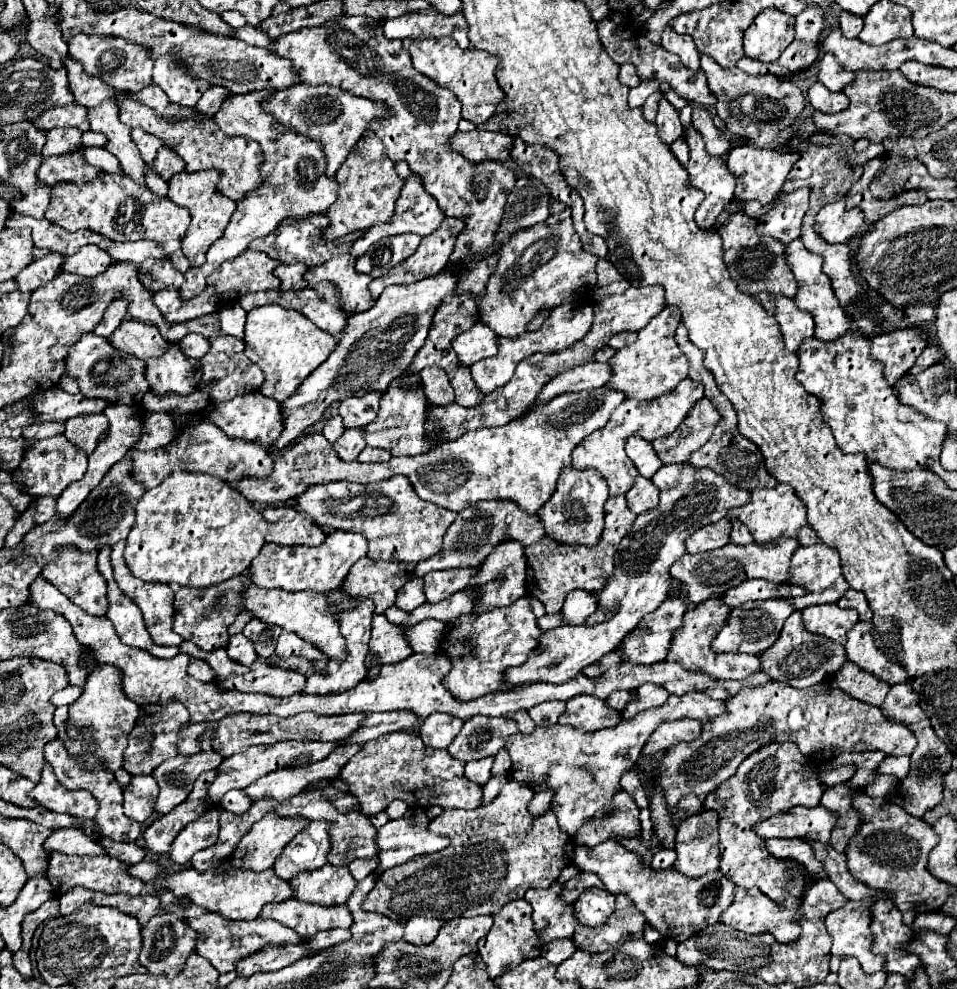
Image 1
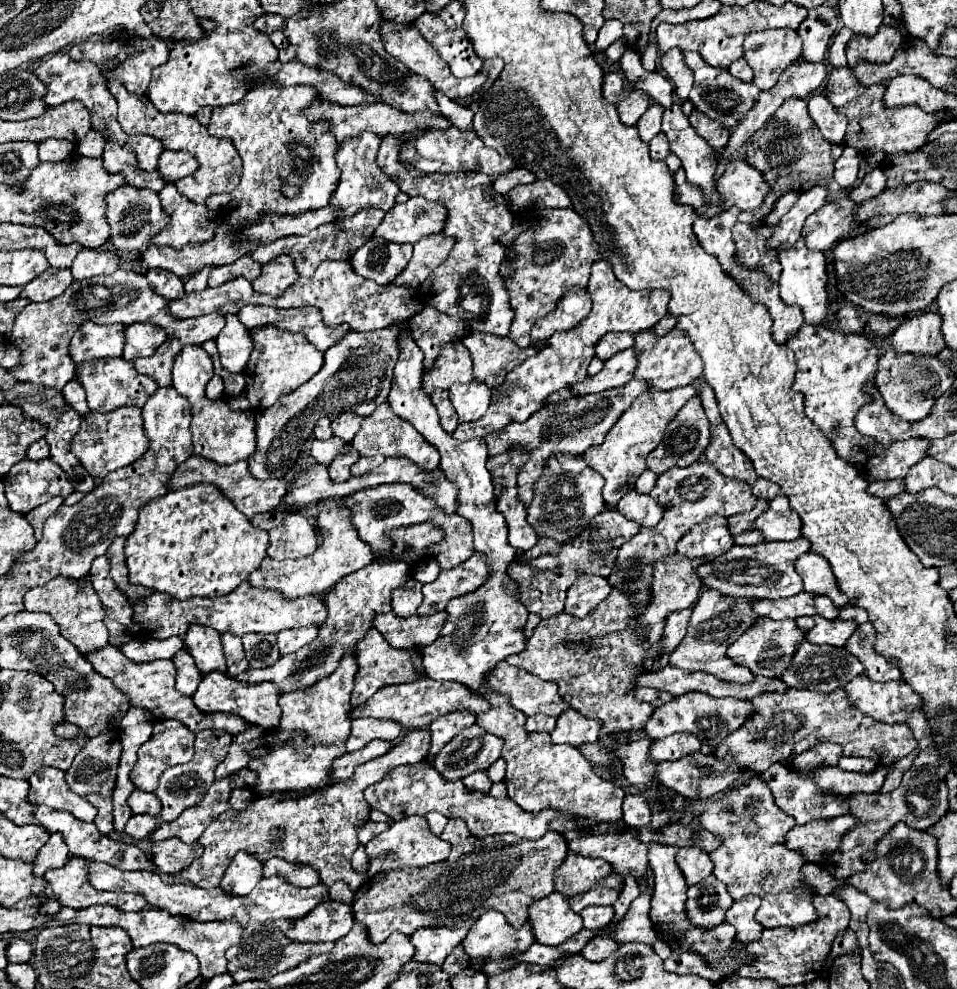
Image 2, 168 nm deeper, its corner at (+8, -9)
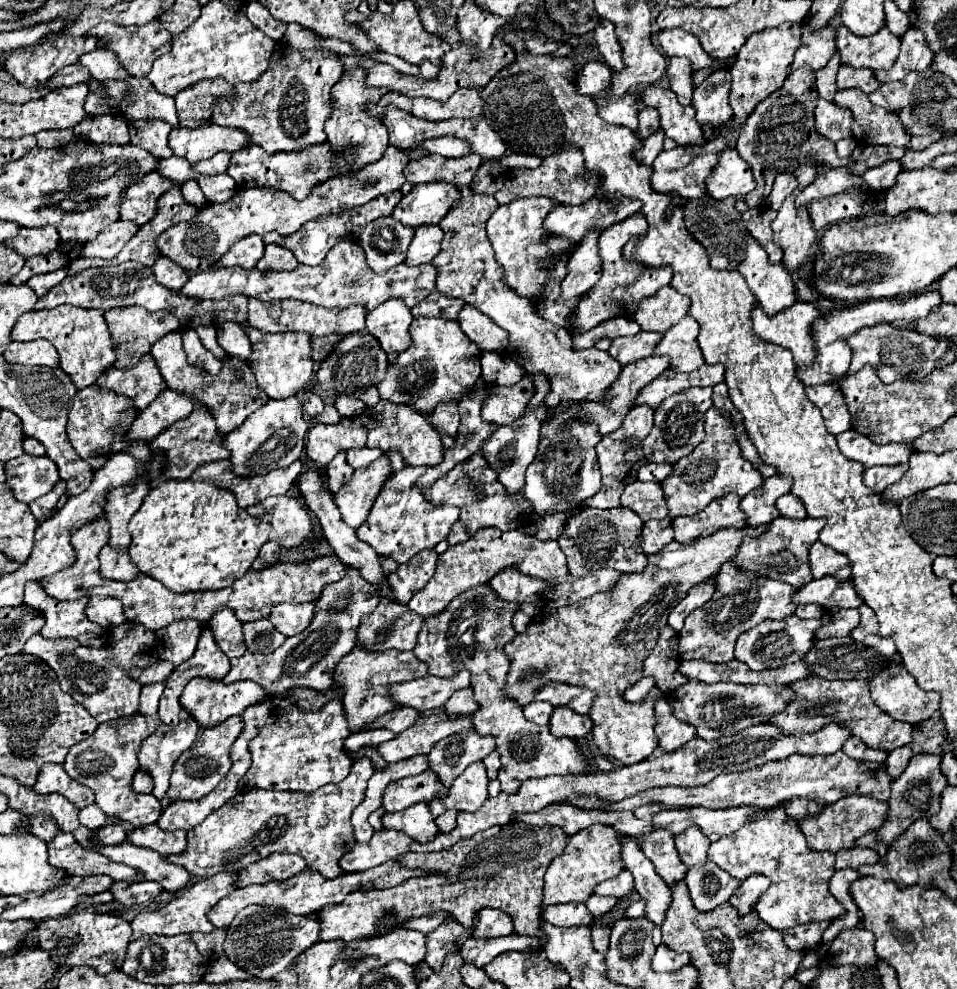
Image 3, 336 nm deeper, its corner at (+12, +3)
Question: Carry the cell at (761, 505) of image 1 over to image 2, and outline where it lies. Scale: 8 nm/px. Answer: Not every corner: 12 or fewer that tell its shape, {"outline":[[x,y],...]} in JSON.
{"outline":[[786,496],[754,522],[764,540],[796,540],[802,520]]}

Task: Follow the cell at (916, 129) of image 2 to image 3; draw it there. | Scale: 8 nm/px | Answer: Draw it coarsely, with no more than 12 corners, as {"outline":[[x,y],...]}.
{"outline":[[860,88],[836,92],[852,112],[858,144],[906,146],[898,114],[872,106]]}

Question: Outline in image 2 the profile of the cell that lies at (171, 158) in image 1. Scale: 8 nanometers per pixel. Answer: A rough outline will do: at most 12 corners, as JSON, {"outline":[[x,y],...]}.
{"outline":[[164,150],[158,162],[168,182],[190,176],[194,154]]}

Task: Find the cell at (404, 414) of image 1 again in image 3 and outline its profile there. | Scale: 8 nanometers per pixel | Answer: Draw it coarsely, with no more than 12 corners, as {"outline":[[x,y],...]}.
{"outline":[[380,400],[360,422],[368,448],[436,466],[444,446],[406,404]]}

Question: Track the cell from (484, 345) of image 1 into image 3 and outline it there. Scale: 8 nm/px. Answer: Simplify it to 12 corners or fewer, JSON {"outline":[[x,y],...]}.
{"outline":[[416,318],[380,398],[432,412],[480,378],[458,322]]}

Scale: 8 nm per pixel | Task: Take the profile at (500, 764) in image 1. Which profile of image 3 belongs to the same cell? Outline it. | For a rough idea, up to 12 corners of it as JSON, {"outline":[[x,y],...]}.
{"outline":[[498,752],[488,754],[484,762],[488,778],[494,780],[500,770]]}

